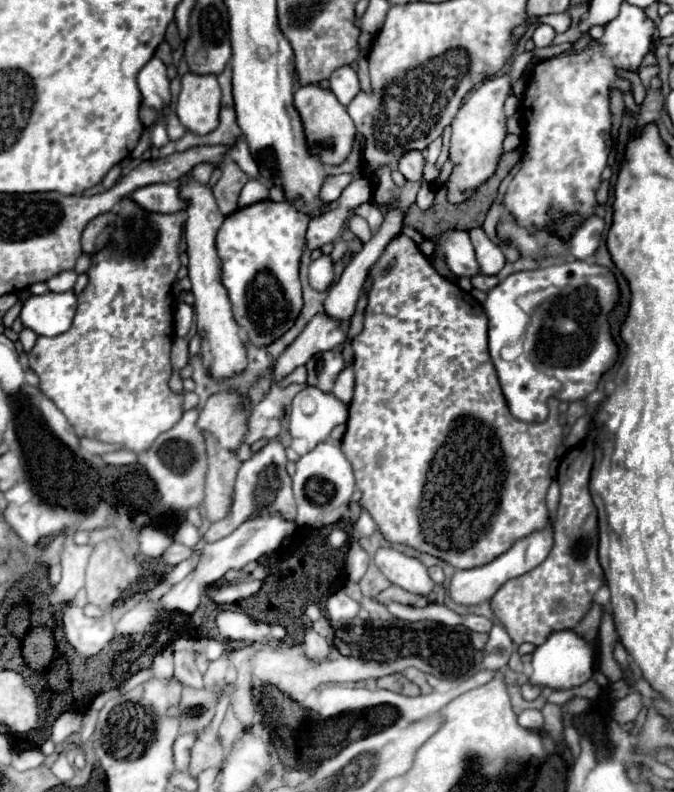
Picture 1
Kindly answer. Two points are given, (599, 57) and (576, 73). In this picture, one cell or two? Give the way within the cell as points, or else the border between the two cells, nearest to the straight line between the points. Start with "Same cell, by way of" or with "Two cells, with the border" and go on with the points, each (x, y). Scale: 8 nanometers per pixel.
Same cell, by way of (588, 72)

